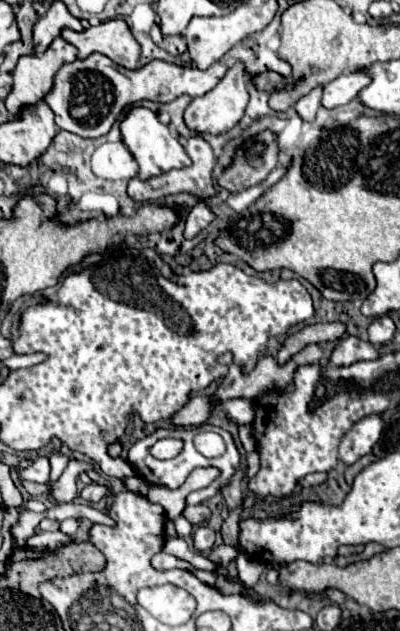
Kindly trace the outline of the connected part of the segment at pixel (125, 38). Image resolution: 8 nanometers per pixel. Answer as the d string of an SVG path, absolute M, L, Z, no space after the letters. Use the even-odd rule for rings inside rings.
M108 20L98 26L90 26L84 32L62 30L62 38L78 48L78 58L84 60L92 52L100 52L128 70L138 68L140 44L134 40L124 20Z

